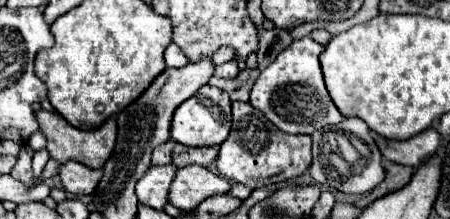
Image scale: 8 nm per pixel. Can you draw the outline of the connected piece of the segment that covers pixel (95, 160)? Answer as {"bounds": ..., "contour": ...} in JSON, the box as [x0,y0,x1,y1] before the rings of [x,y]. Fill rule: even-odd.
{"bounds":[34,110,116,168],"contour":[[[38,110],[34,112],[38,124],[40,124],[40,132],[46,136],[46,148],[50,152],[50,156],[60,162],[60,164],[66,164],[68,160],[76,160],[84,166],[90,166],[90,168],[102,168],[104,162],[110,158],[110,152],[114,148],[114,142],[116,142],[116,120],[114,118],[108,118],[100,128],[94,128],[94,130],[80,130],[80,128],[74,128],[70,126],[60,114],[56,112],[48,112],[48,110]]]}

